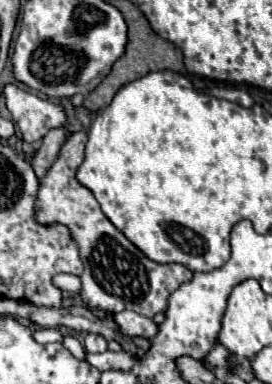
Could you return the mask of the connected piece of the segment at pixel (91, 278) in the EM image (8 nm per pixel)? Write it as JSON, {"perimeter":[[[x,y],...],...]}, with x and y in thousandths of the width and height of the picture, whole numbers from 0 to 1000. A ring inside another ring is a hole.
{"perimeter":[[[268,341],[246,352],[217,409],[143,466],[129,576],[151,586],[239,586],[261,602],[268,628],[290,638],[290,669],[313,690],[290,768],[335,805],[364,805],[393,820],[460,805],[511,820],[577,820],[614,805],[629,763],[680,732],[710,727],[710,711],[673,690],[592,690],[555,680],[379,560],[342,503],[276,466],[276,445],[305,419],[313,372],[313,341]]]}

